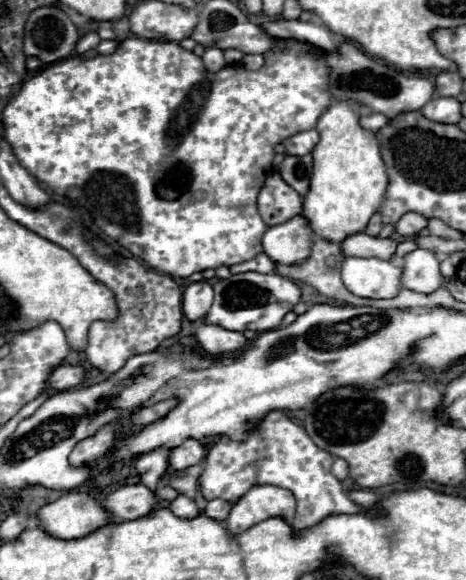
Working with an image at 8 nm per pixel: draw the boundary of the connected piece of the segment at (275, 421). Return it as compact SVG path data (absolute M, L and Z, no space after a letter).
M271 410L267 416L263 416L263 420L249 432L249 436L243 442L231 440L227 436L221 436L213 444L208 451L204 460L204 469L200 477L201 493L208 501L214 498L222 498L231 504L235 504L249 488L253 488L255 484L273 484L279 488L285 488L289 492L293 492L295 500L297 500L297 514L295 514L295 534L319 524L321 520L325 520L327 516L333 514L365 514L367 510L357 506L341 488L341 482L331 474L331 464L333 464L333 456L325 450L321 450L319 446L313 444L313 440L305 434L303 426L295 424L293 420L289 420L289 416L281 410Z

